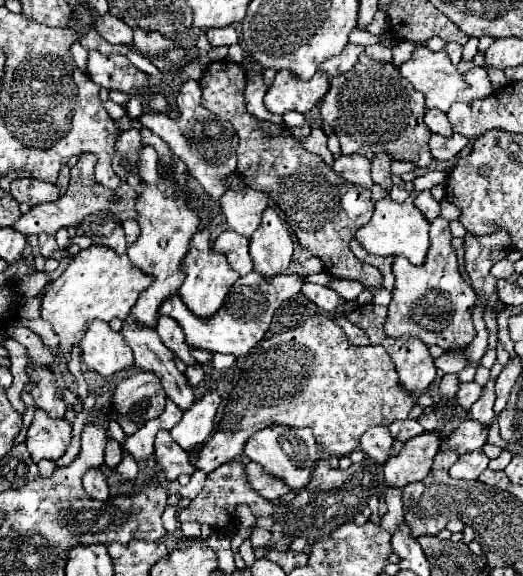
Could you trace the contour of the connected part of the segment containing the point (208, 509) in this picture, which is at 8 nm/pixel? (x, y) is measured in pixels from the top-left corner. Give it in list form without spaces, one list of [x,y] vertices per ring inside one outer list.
[[[226,462],[218,470],[210,472],[206,476],[206,484],[200,490],[200,494],[178,514],[180,522],[198,522],[198,524],[210,524],[216,530],[232,530],[236,526],[234,512],[238,504],[250,504],[254,516],[272,516],[274,506],[262,498],[256,490],[250,488],[250,482],[246,482],[246,468],[240,462]]]

